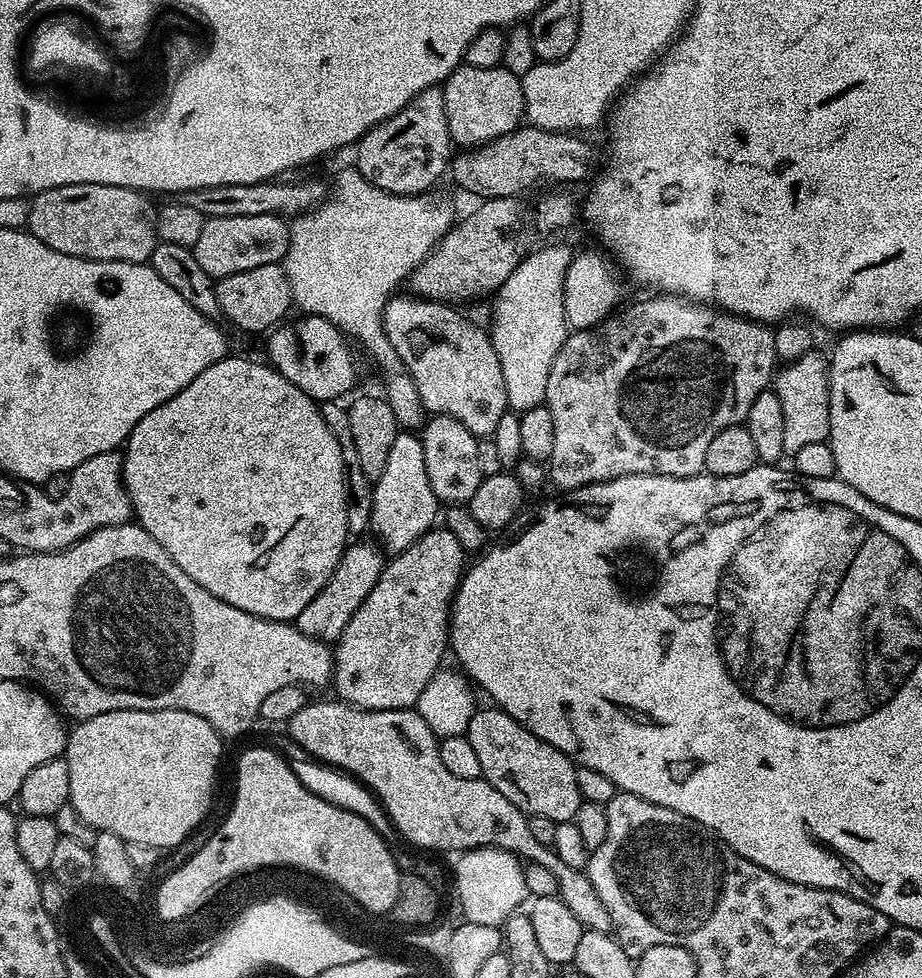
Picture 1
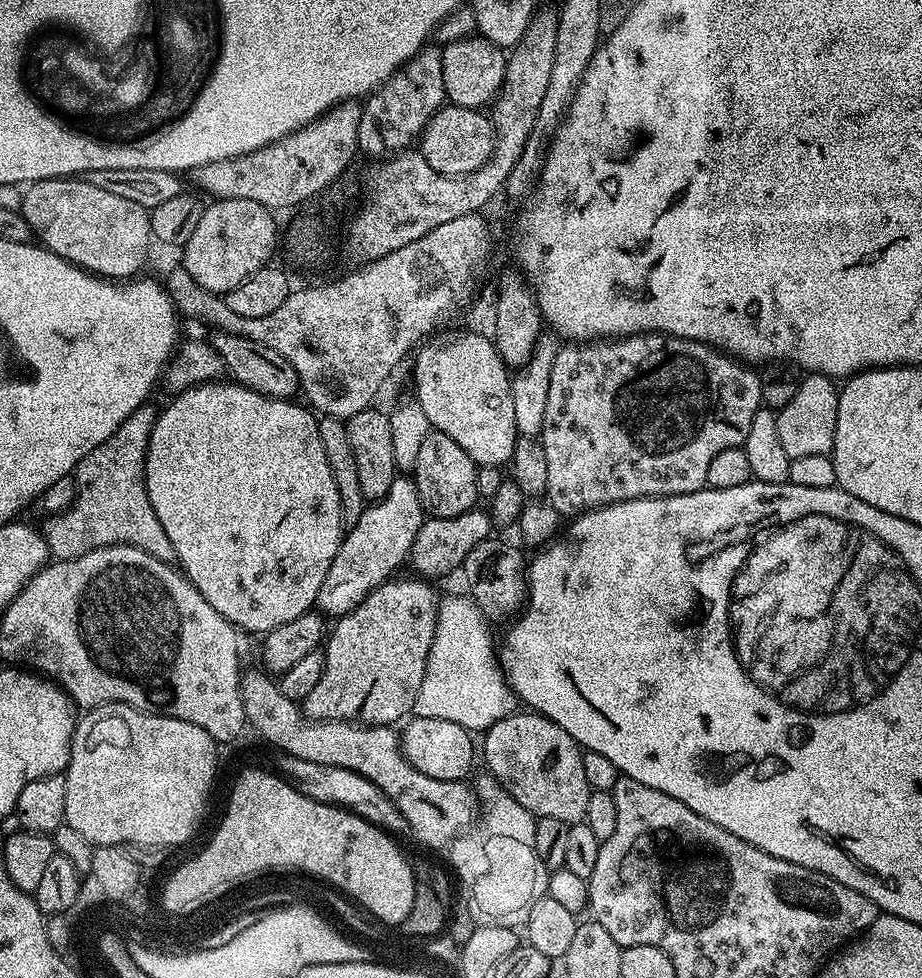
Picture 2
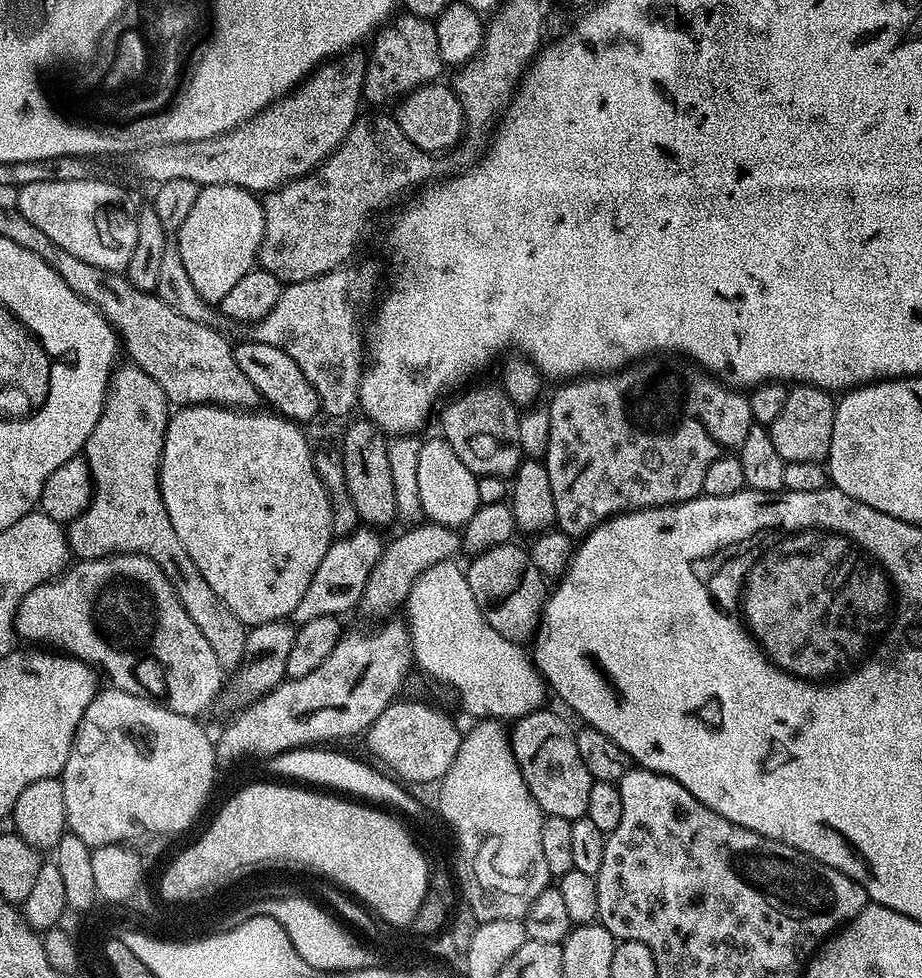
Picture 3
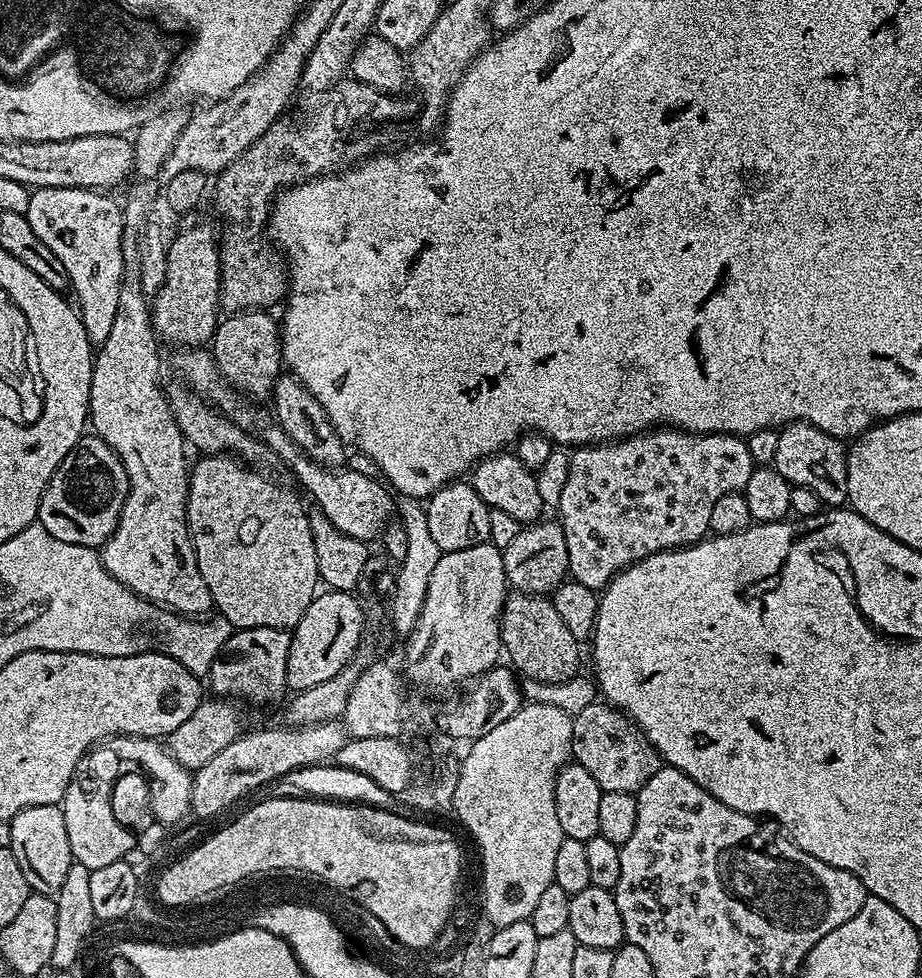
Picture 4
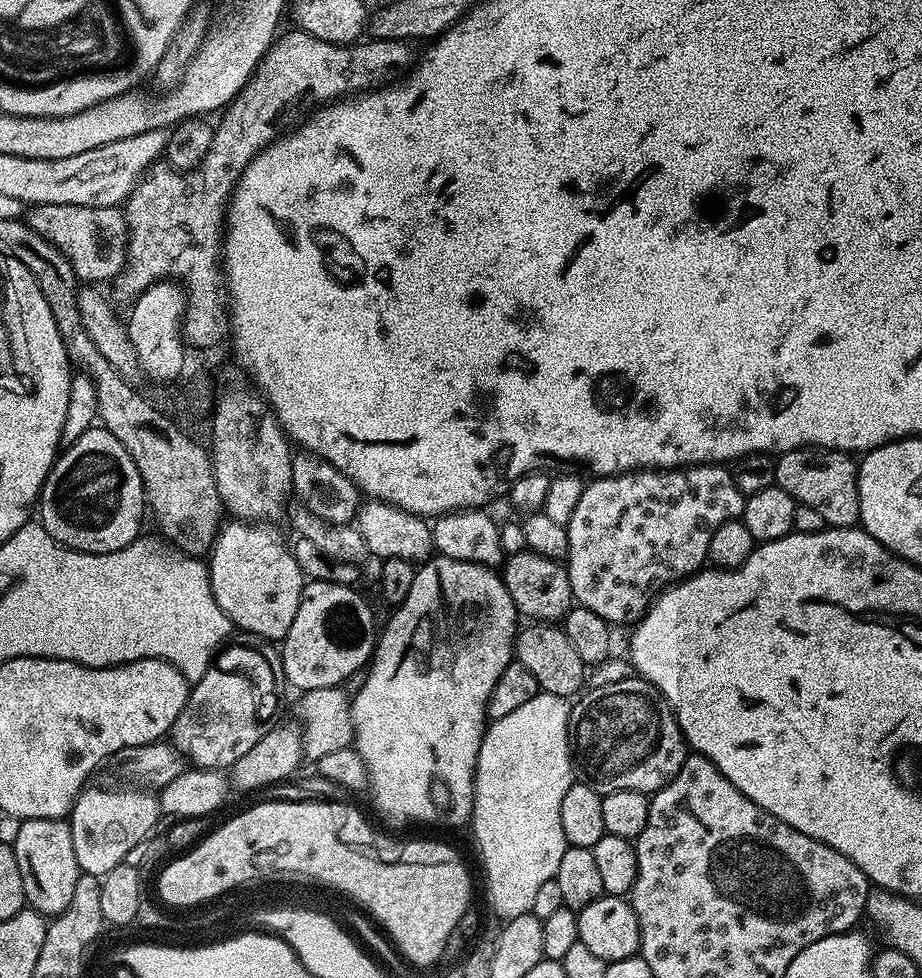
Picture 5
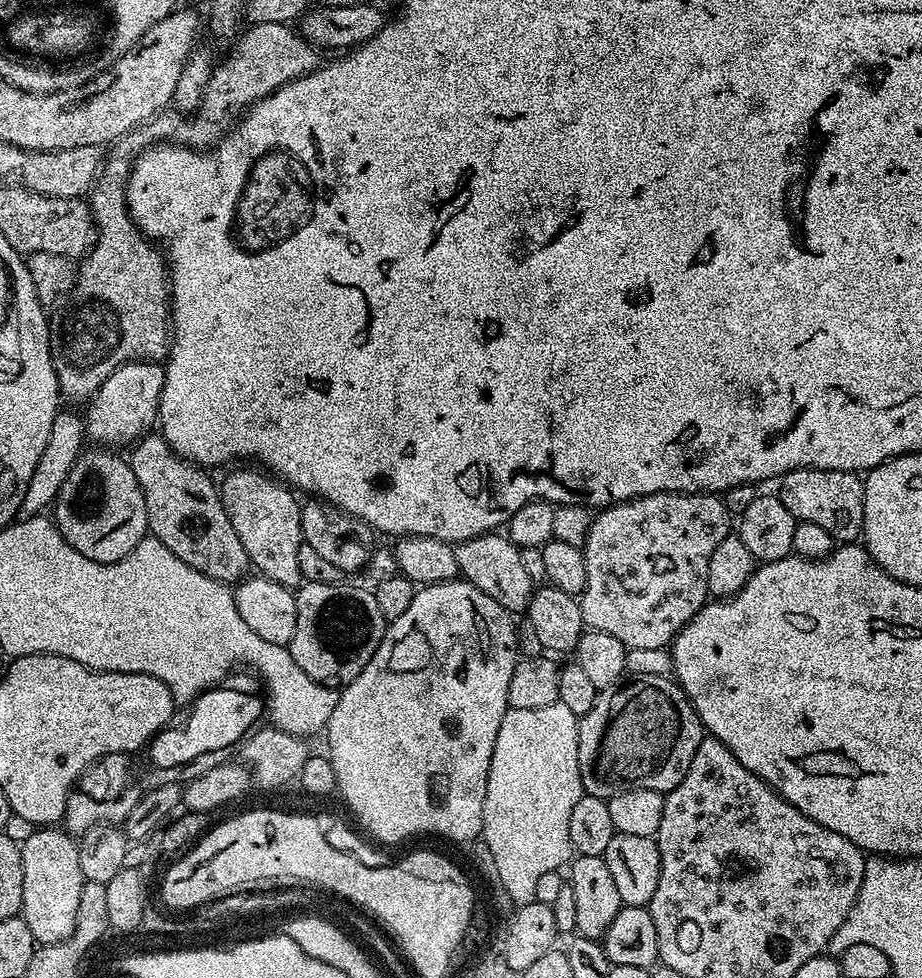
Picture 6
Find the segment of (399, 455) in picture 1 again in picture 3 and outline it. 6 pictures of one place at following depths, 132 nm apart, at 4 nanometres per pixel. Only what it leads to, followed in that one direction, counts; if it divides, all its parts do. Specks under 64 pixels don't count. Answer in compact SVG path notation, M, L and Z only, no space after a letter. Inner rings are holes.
M360 528L348 536L333 541L295 610L294 618L299 625L308 624L318 617L338 616L341 615L340 612L355 609L359 605L370 570L380 560L384 549L377 536L379 535L371 529Z

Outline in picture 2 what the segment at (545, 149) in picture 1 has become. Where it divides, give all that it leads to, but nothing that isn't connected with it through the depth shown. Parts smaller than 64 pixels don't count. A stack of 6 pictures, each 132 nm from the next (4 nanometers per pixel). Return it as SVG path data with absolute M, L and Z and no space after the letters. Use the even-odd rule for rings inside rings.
M445 103L426 122L418 141L419 155L430 162L430 170L438 170L443 176L465 176L478 170L494 151L494 129L491 119L475 108L460 108Z

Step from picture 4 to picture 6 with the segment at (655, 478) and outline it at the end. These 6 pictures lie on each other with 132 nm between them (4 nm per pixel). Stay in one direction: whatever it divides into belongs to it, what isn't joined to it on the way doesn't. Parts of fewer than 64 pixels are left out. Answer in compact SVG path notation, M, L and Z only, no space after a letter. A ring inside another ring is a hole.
M655 492L645 496L636 496L634 499L621 504L611 504L609 508L599 509L592 517L592 525L586 534L586 542L582 546L584 561L586 562L586 586L578 599L585 629L610 634L614 638L618 638L618 642L622 642L627 649L658 650L659 648L668 648L675 640L676 633L682 631L692 621L694 614L698 614L698 610L709 603L710 554L714 554L718 542L726 539L733 528L734 517L732 513L729 512L728 507L724 505L724 501L719 495L710 492Z

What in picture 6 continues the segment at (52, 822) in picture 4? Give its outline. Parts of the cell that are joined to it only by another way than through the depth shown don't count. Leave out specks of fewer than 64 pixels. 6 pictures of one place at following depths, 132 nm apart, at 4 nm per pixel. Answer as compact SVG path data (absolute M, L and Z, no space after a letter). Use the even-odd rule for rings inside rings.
M40 826L20 845L22 854L22 906L20 916L30 926L37 945L57 944L70 934L78 922L78 901L85 879L78 862L79 843L56 826Z

